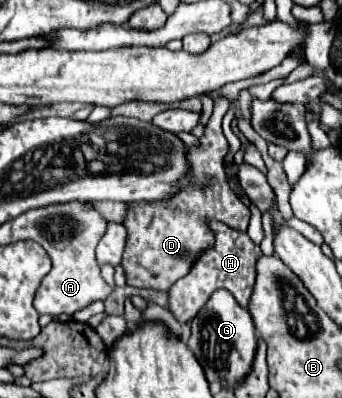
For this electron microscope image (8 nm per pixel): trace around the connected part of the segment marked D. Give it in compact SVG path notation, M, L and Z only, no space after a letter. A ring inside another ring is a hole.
M218 97L214 101L214 113L204 129L204 135L198 139L198 145L186 145L186 161L190 171L184 181L202 183L202 187L180 185L180 189L168 199L130 203L124 217L126 247L122 257L128 285L166 291L170 285L174 285L174 281L188 275L196 259L214 245L214 233L208 221L222 221L233 229L247 231L250 209L232 191L224 171L224 155L228 151L228 143L222 135L222 117L226 115L228 107L230 99Z

